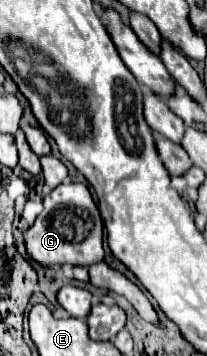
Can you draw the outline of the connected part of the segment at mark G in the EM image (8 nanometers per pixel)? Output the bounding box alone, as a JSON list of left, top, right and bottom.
[26,183,104,265]

